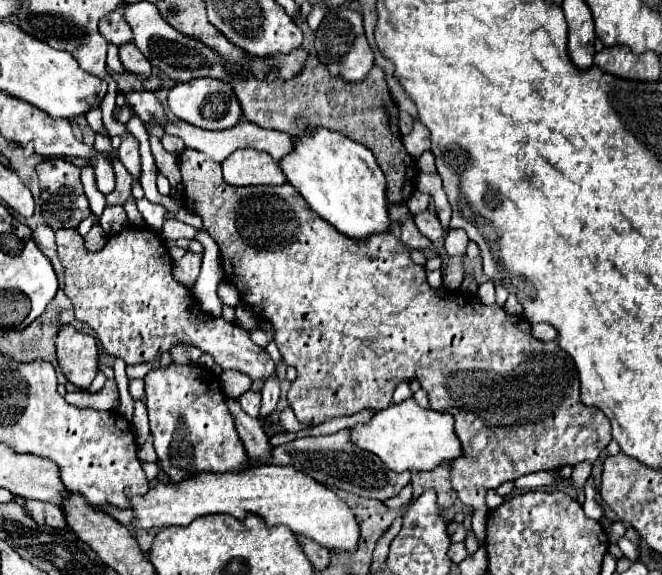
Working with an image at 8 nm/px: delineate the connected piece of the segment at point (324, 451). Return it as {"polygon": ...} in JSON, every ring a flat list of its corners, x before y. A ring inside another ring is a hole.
{"polygon":[[339,430,331,436,317,436,317,438,297,438,293,442,281,444,273,448,273,458,269,458,269,464,285,464,293,466,295,470,315,478,317,482,325,486,335,486,347,492,353,492,363,498,377,498,387,500,401,492,411,482,411,472,393,472,389,470,375,454,369,454,361,448,357,448,351,438,349,430]]}

